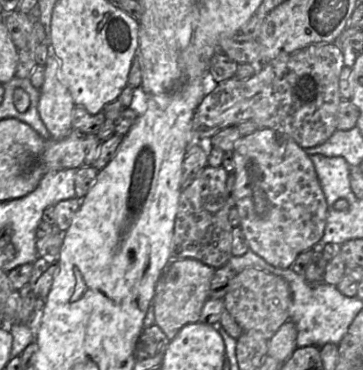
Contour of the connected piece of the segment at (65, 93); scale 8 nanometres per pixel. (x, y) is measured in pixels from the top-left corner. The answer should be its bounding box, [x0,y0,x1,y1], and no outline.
[38,56,75,140]

